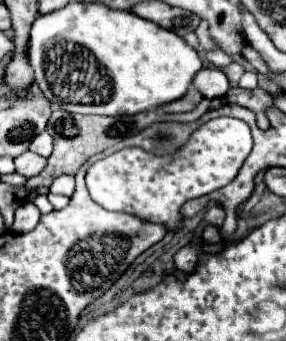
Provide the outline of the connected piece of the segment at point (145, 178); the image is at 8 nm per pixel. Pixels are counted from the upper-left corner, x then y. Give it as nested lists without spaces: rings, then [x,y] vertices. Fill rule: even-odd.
[[[219,117],[201,125],[191,139],[171,155],[153,155],[145,151],[143,157],[143,149],[127,147],[93,163],[85,181],[91,199],[107,211],[127,213],[143,221],[163,223],[169,231],[179,231],[183,227],[183,203],[233,181],[239,167],[251,153],[251,147],[253,139],[247,123],[235,117]],[[225,149],[227,157],[219,157],[219,151]]]

